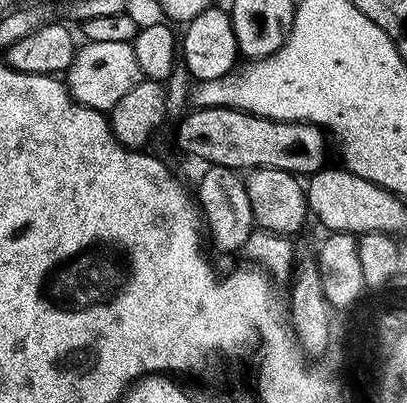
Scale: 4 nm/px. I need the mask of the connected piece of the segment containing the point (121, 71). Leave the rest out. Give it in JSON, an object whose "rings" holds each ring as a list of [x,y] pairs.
{"rings":[[[86,41],[77,50],[74,64],[64,74],[64,84],[74,100],[101,113],[113,114],[113,109],[140,82],[136,51],[131,43],[92,43]]]}

